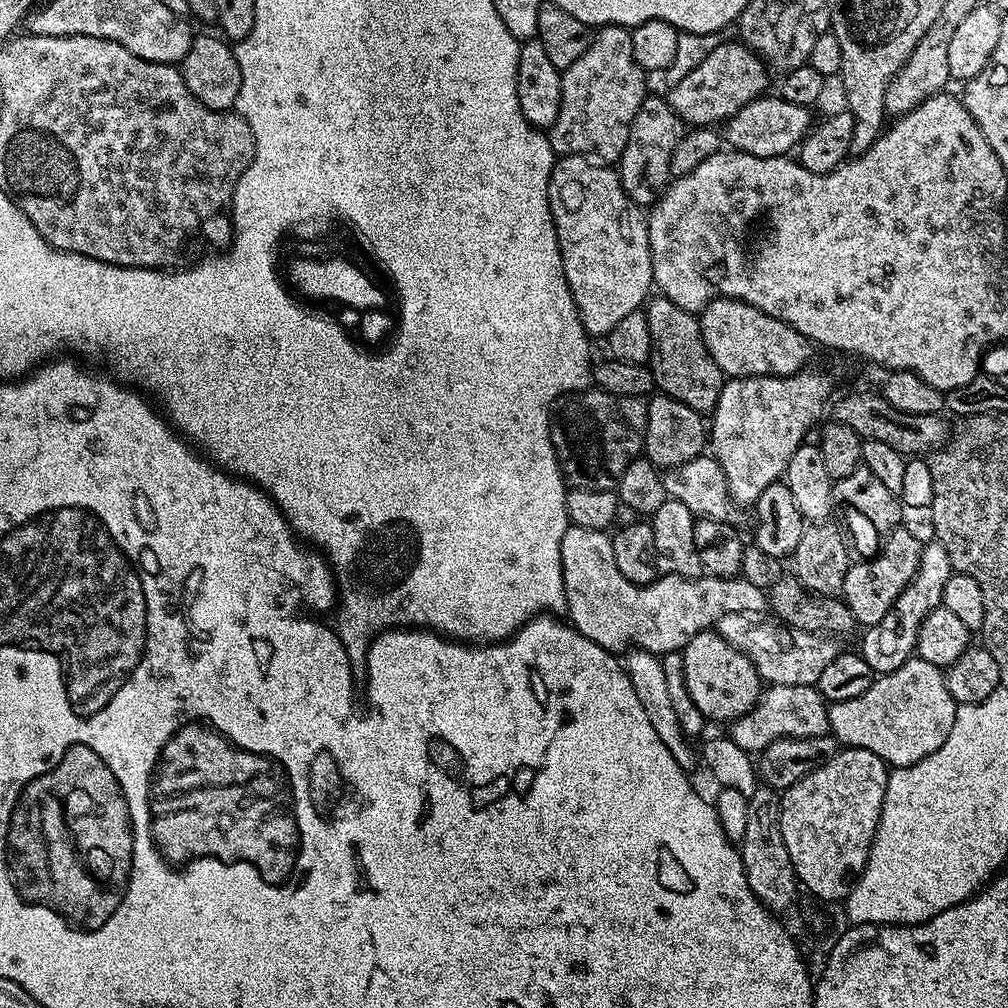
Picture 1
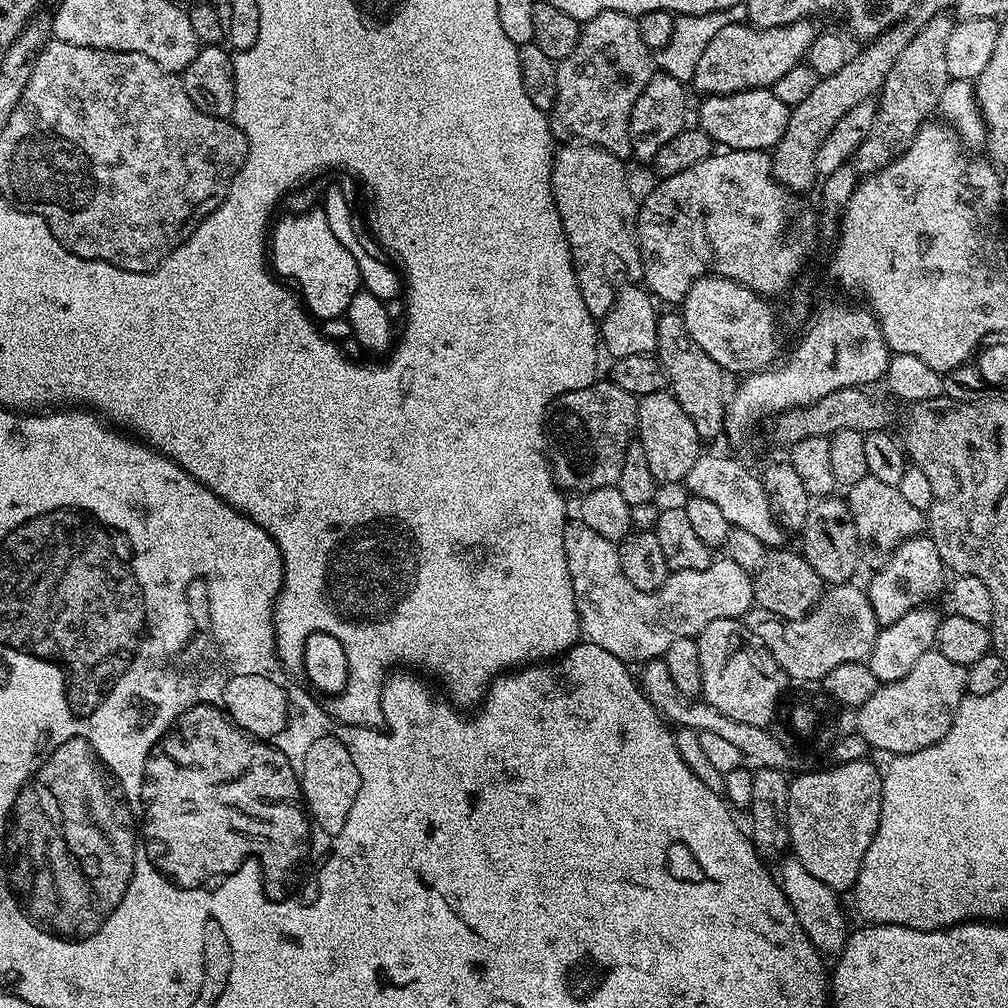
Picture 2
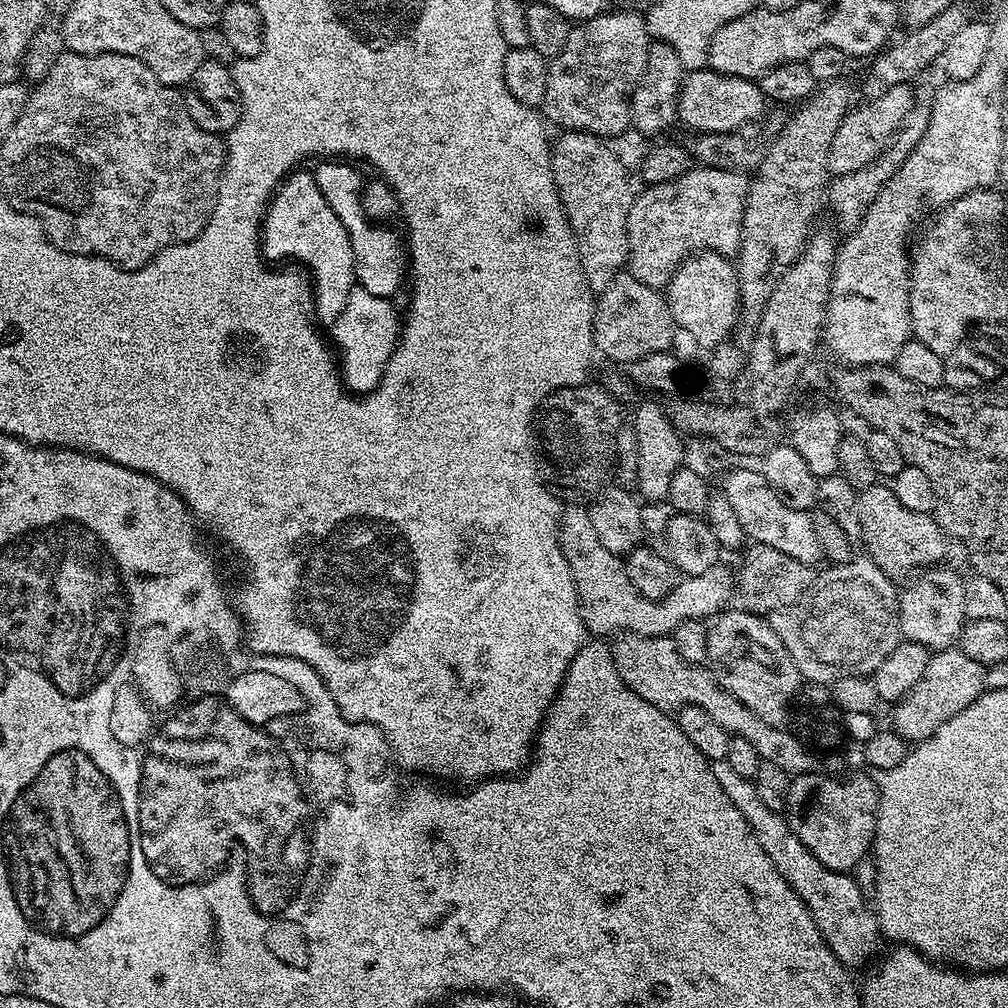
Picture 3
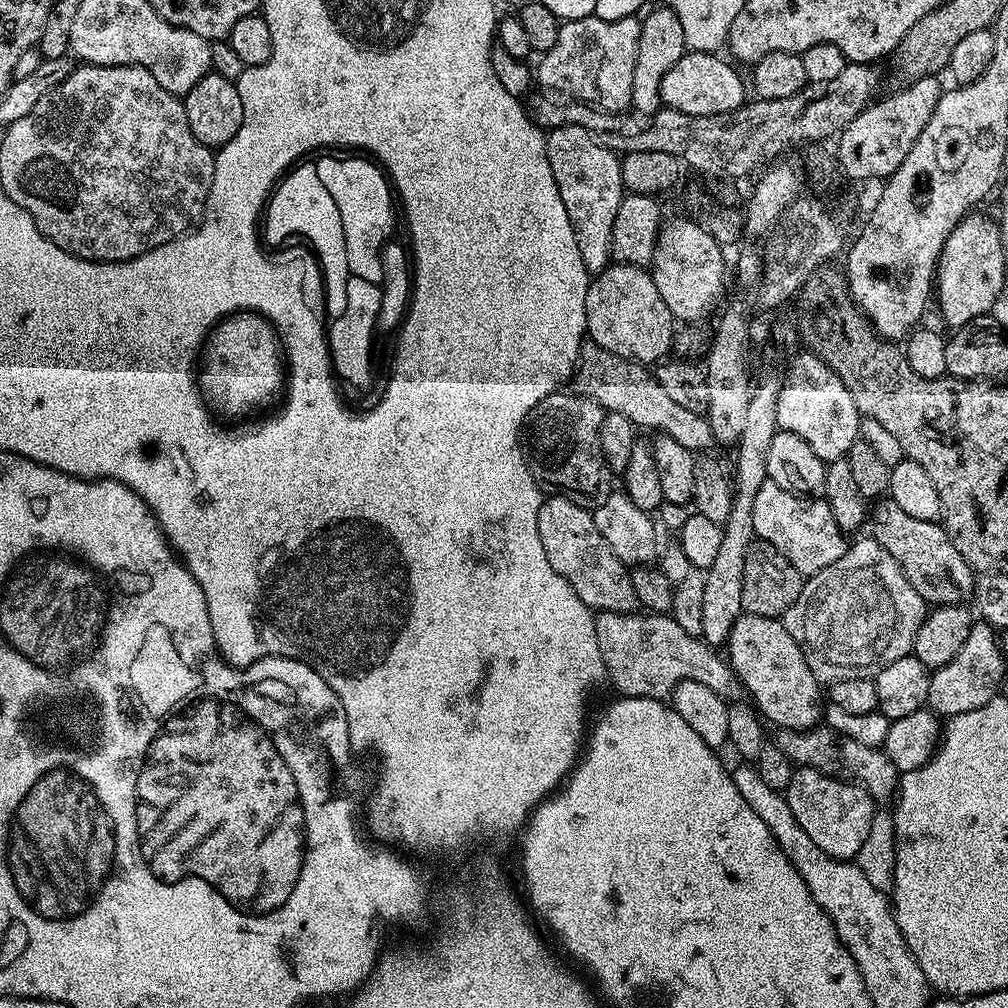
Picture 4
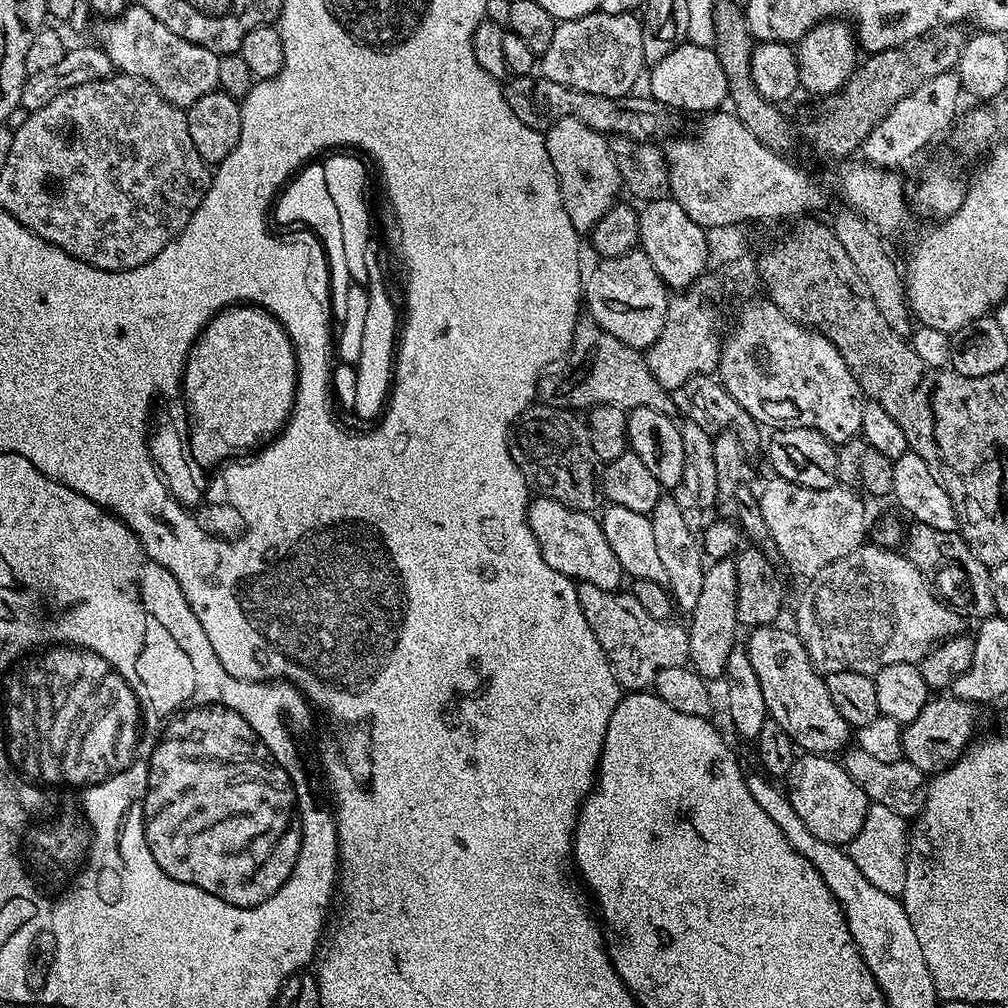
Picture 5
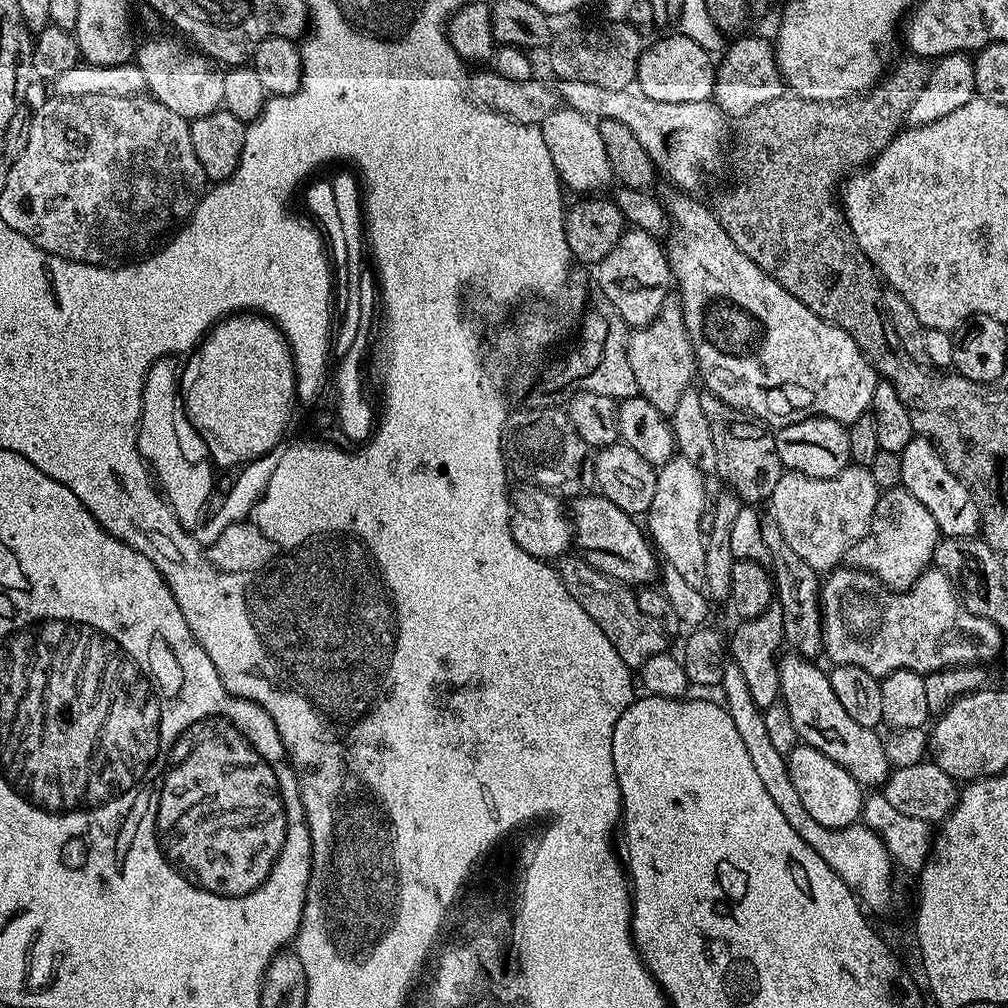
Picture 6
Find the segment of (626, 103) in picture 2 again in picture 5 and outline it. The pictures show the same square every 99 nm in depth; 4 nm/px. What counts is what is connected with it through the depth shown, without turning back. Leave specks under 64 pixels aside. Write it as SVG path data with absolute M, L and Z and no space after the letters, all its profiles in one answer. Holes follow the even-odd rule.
M599 10L586 14L582 18L561 20L554 30L554 38L550 47L543 52L538 60L539 71L550 82L558 82L567 88L582 90L590 94L603 96L626 96L633 91L636 83L641 83L642 73L646 65L642 54L641 17L631 12L610 14Z

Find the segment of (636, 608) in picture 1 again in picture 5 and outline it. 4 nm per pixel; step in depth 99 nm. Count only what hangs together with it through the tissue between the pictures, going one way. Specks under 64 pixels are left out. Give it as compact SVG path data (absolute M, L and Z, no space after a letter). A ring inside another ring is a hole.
M540 494L537 497L537 500L535 497L528 502L528 525L542 550L542 558L546 558L546 566L550 566L550 570L558 570L558 574L568 576L573 582L598 586L598 590L617 591L623 585L620 583L625 583L626 577L614 550L610 550L610 542L606 542L599 519L591 512L579 512L551 496Z

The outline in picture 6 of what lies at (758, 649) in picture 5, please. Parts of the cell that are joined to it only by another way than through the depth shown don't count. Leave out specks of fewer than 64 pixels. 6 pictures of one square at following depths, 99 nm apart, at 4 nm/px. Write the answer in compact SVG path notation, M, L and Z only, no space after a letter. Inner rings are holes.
M797 654L789 655L779 657L776 669L780 683L780 700L786 706L786 710L790 710L790 722L794 726L797 737L814 750L826 754L826 758L830 758L830 762L838 762L838 766L842 766L842 770L846 770L846 774L850 774L850 778L854 778L865 789L872 790L883 785L884 781L888 779L890 765L886 758L881 733L874 728L858 726L858 722L854 722L854 718L850 718L850 714L846 714L842 702L838 702L838 694L834 694L834 686L830 686L828 672L820 669L816 665L818 663Z

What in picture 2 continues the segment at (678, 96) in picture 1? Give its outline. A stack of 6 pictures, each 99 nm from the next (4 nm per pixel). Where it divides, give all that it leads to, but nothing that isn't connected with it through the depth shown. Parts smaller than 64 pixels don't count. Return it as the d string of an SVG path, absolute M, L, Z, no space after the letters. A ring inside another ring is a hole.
M799 20L786 26L757 28L755 24L741 22L718 30L710 46L706 46L702 58L698 58L698 66L690 81L691 91L700 92L699 95L705 97L734 94L751 88L771 88L774 82L778 82L778 78L782 78L782 74L786 74L786 70L794 70L794 66L807 57L808 48L818 39L818 28L814 25L812 20Z

